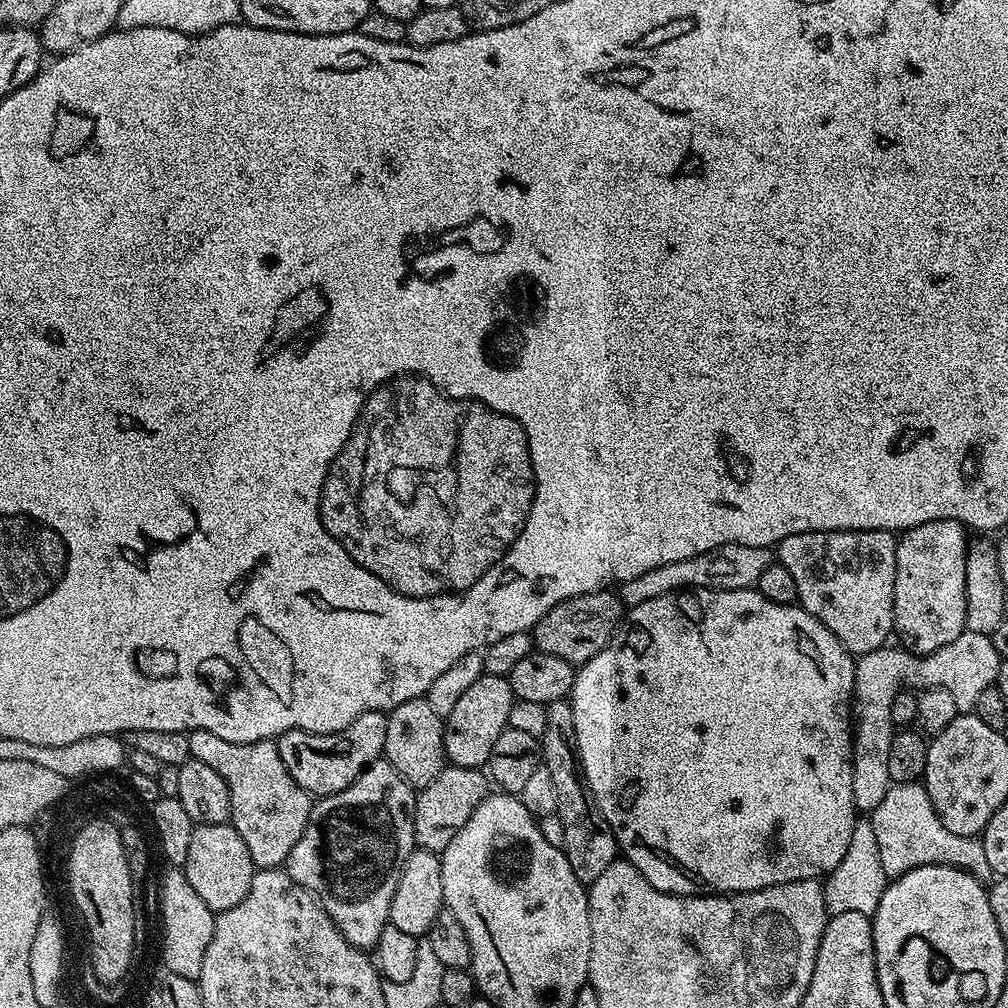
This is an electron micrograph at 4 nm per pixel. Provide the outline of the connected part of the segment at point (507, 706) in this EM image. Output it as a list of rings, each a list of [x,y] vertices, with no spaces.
[[[489,676],[478,678],[457,705],[444,720],[444,754],[449,765],[457,768],[483,769],[490,758],[490,750],[494,750],[494,742],[498,742],[498,734],[508,727],[510,710],[514,703],[512,687],[507,676]]]

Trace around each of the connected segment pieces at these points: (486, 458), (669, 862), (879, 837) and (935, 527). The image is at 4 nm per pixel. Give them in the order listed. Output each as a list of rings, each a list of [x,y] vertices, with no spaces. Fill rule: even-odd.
[[[401,374],[386,384],[381,384],[380,387],[375,388],[370,395],[368,395],[368,401],[364,403],[364,408],[360,411],[360,417],[357,418],[356,424],[352,427],[352,433],[350,438],[346,442],[346,446],[340,452],[340,458],[338,461],[338,469],[340,468],[340,528],[344,533],[339,533],[338,539],[341,546],[346,550],[346,554],[350,554],[350,558],[354,558],[354,562],[358,566],[362,566],[366,570],[370,570],[370,574],[374,574],[382,582],[386,582],[388,587],[400,592],[404,596],[447,596],[449,594],[459,594],[466,591],[468,588],[475,586],[483,576],[496,565],[499,560],[504,557],[509,548],[512,547],[512,543],[518,538],[518,534],[524,529],[524,523],[526,518],[530,514],[530,506],[532,505],[532,499],[536,496],[536,481],[532,474],[532,459],[528,453],[528,439],[526,434],[522,430],[522,426],[517,420],[512,420],[508,416],[501,416],[499,412],[492,412],[489,408],[484,407],[482,404],[475,402],[469,403],[466,407],[465,401],[453,400],[449,398],[444,392],[441,392],[439,388],[430,383],[425,377],[419,374]],[[503,464],[509,464],[512,467],[512,477],[507,480],[506,477],[500,476],[500,467]],[[356,524],[384,524],[381,528],[376,528],[372,532],[372,536],[359,536],[358,533],[352,532],[356,528]]]
[[[755,587],[751,588],[690,588],[678,592],[667,592],[658,598],[650,598],[650,602],[631,605],[627,609],[626,615],[620,622],[620,627],[612,635],[612,641],[603,648],[594,658],[579,665],[576,681],[570,693],[570,703],[574,714],[574,730],[576,738],[574,747],[578,753],[578,764],[582,769],[583,779],[586,787],[594,801],[594,807],[603,816],[604,820],[612,828],[616,836],[616,843],[623,859],[639,870],[642,878],[650,882],[663,892],[669,892],[675,896],[711,896],[713,894],[735,894],[738,892],[757,892],[770,886],[779,884],[793,884],[799,880],[814,880],[827,877],[829,872],[842,862],[842,857],[846,855],[846,846],[850,846],[850,834],[854,834],[854,826],[858,819],[856,803],[854,802],[854,790],[852,789],[852,687],[854,686],[853,657],[834,638],[834,634],[822,622],[818,622],[809,612],[796,604],[779,604],[770,602],[762,593],[757,592]]]
[[[923,783],[892,784],[886,798],[882,798],[882,802],[878,802],[876,809],[870,813],[870,819],[874,826],[874,839],[878,841],[878,854],[882,857],[885,877],[901,876],[911,868],[923,864],[953,864],[955,868],[969,872],[981,882],[993,879],[990,862],[986,862],[983,839],[953,834],[952,831],[946,830]]]
[[[935,520],[899,533],[896,541],[894,625],[899,643],[917,656],[925,656],[946,642],[954,642],[966,629],[966,550],[969,533],[953,520]]]

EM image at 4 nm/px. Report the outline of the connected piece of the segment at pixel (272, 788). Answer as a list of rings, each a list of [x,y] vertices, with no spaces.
[[[194,730],[188,733],[190,757],[198,762],[206,762],[226,782],[230,790],[231,825],[238,830],[242,842],[246,842],[246,850],[250,850],[250,858],[257,869],[278,868],[287,861],[290,850],[294,850],[294,842],[302,838],[308,819],[312,813],[313,797],[294,778],[290,778],[290,770],[282,762],[282,754],[278,754],[275,743],[271,740],[259,740],[253,744],[226,742],[226,738],[218,738],[218,734],[210,734],[210,730]]]

